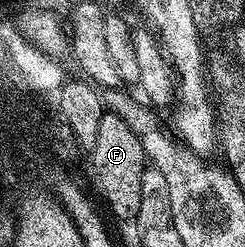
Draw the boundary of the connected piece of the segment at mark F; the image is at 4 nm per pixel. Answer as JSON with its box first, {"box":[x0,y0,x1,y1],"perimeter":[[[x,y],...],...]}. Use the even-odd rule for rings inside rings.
{"box":[86,113,149,220],"perimeter":[[[105,113],[101,117],[101,126],[97,128],[97,141],[93,144],[93,149],[86,152],[87,175],[91,178],[91,187],[103,198],[103,203],[119,219],[138,220],[141,209],[141,177],[149,160],[143,152],[143,140],[138,130],[127,124],[128,120],[118,113]]]}

